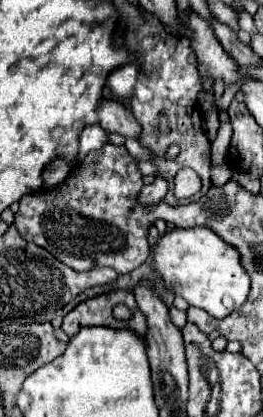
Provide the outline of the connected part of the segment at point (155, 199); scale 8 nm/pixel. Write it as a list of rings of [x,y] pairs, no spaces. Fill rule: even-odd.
[[[155,177],[155,181],[151,185],[145,185],[141,189],[141,203],[149,205],[149,203],[159,203],[167,193],[167,181],[163,177]]]

